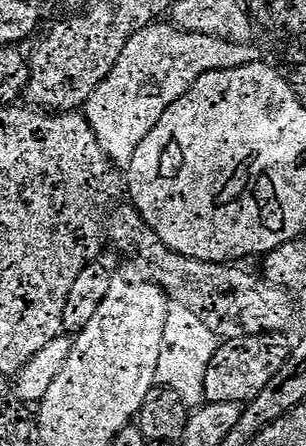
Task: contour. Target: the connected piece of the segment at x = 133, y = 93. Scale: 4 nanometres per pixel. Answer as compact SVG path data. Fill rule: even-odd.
M166 21L150 23L144 29L140 29L124 45L124 53L120 53L120 61L108 73L108 77L98 86L96 93L86 102L84 114L86 120L92 125L96 137L102 136L102 129L108 131L108 135L121 136L130 139L134 148L140 149L140 141L152 133L156 121L164 117L166 110L179 99L189 87L204 73L209 71L223 71L229 67L243 67L246 63L255 62L256 55L253 46L245 43L229 43L216 36L204 36L198 32L184 31L184 37L180 37L178 27Z

